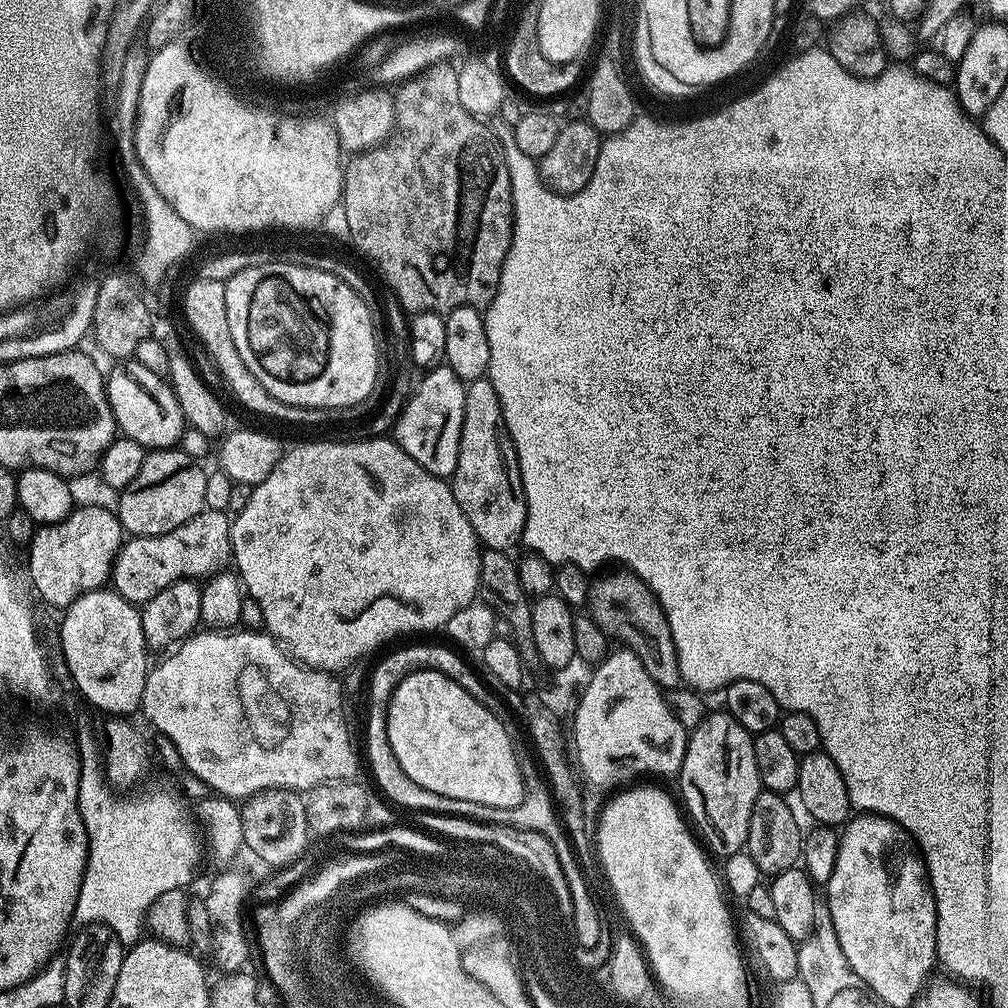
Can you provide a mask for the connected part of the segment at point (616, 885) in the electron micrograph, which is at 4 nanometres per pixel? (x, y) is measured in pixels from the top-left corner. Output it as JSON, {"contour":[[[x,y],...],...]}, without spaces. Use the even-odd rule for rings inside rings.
{"contour":[[[627,788],[620,790],[625,790],[625,792],[617,791],[601,807],[598,817],[598,827],[600,826],[600,829],[597,832],[595,829],[594,832],[594,852],[595,855],[604,857],[606,870],[603,873],[603,877],[608,879],[609,884],[616,891],[615,903],[622,905],[625,911],[624,915],[631,918],[640,936],[644,937],[644,943],[648,944],[649,952],[652,952],[652,960],[655,960],[656,969],[659,969],[660,977],[663,977],[664,984],[672,984],[672,988],[692,988],[692,984],[696,984],[696,980],[700,980],[700,976],[724,976],[724,970],[729,969],[728,964],[735,964],[732,939],[736,937],[738,932],[736,928],[731,929],[728,926],[728,918],[725,913],[730,909],[730,904],[724,901],[725,893],[722,891],[721,881],[718,879],[717,873],[716,876],[712,873],[712,868],[708,865],[707,858],[704,857],[705,849],[702,847],[701,841],[694,835],[681,805],[677,803],[674,796],[674,801],[672,801],[670,793],[663,792],[660,788]]]}

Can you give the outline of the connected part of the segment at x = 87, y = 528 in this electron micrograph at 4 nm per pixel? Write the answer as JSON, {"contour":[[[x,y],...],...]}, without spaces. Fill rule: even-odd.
{"contour":[[[88,504],[85,508],[73,507],[70,515],[57,524],[41,524],[37,527],[32,540],[26,546],[28,552],[28,572],[32,575],[31,587],[36,587],[35,595],[53,604],[57,610],[63,610],[72,604],[84,592],[93,592],[95,588],[103,588],[109,583],[112,574],[112,563],[116,553],[126,539],[126,533],[120,526],[120,518],[111,507],[99,508],[96,504]]]}

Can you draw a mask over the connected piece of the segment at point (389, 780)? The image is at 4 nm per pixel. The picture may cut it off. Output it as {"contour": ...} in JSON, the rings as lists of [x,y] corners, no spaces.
{"contour":[[[447,643],[444,644],[408,644],[405,648],[394,649],[393,652],[385,651],[383,653],[385,656],[372,668],[372,677],[368,680],[368,721],[364,724],[364,752],[368,755],[368,768],[372,771],[377,786],[384,791],[385,801],[400,800],[400,803],[403,804],[423,804],[425,808],[440,808],[445,811],[480,816],[480,820],[495,817],[509,829],[528,829],[541,832],[554,848],[554,853],[557,855],[558,862],[561,863],[561,868],[565,872],[566,882],[569,886],[584,888],[584,884],[581,884],[582,875],[577,872],[572,855],[569,855],[569,849],[573,846],[573,843],[556,811],[556,805],[552,802],[552,794],[548,788],[540,792],[540,796],[536,796],[536,800],[524,800],[513,808],[495,808],[494,806],[482,806],[478,802],[462,802],[458,798],[446,798],[442,794],[434,794],[430,790],[418,786],[405,774],[402,766],[398,766],[398,758],[394,758],[394,750],[390,750],[390,742],[386,734],[386,718],[388,717],[388,702],[402,678],[412,672],[434,670],[454,678],[473,698],[476,699],[480,696],[477,701],[484,700],[482,706],[496,704],[496,701],[500,698],[495,691],[491,692],[476,677],[475,670],[459,656],[461,653],[455,647],[449,646]]]}

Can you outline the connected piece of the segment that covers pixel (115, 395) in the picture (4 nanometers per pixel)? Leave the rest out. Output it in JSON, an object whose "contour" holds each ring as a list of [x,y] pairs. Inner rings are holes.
{"contour":[[[134,358],[117,364],[120,365],[106,376],[108,405],[116,419],[117,429],[127,439],[138,442],[145,450],[176,448],[186,425],[171,384],[161,373],[146,370],[146,366],[142,366]]]}

